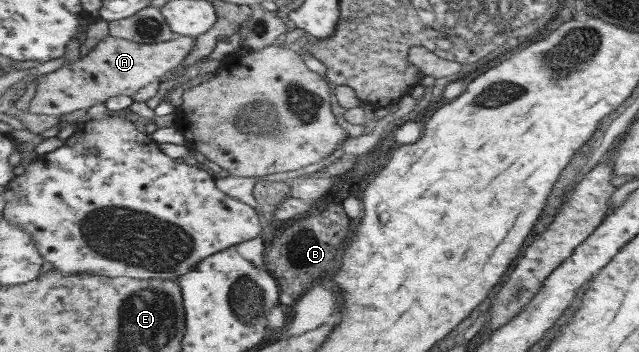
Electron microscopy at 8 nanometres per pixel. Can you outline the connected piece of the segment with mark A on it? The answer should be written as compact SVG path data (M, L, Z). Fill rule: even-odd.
M108 34L84 58L38 76L35 96L22 108L30 114L62 117L76 110L87 111L96 104L106 104L112 96L134 96L144 86L159 82L170 70L180 66L194 49L192 37L177 36L166 42L142 44Z

